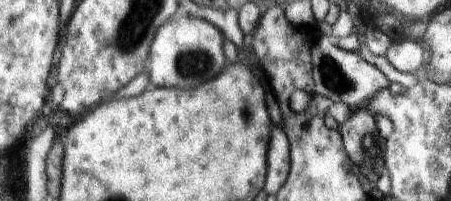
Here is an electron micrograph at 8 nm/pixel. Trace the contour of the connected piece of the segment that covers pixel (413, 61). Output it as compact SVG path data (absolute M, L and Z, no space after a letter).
M409 39L394 41L386 52L386 59L393 69L412 74L423 65L422 47Z

